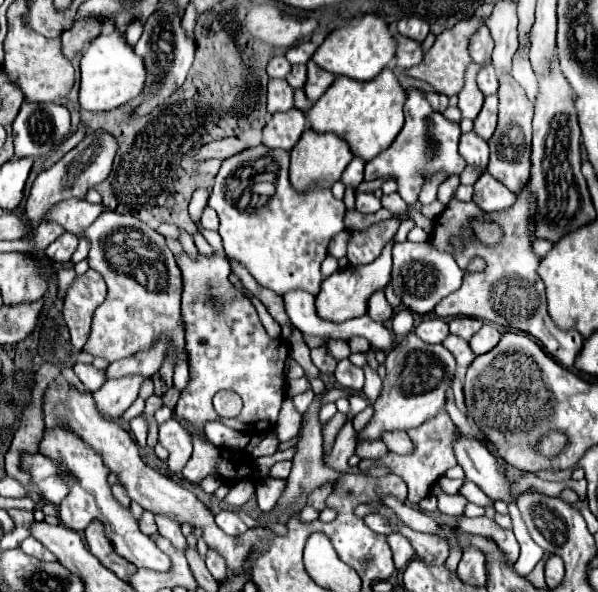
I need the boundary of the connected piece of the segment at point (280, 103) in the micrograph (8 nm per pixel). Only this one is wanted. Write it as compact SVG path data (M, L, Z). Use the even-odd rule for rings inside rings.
M270 79L268 81L268 111L276 113L276 111L286 111L294 107L292 95L294 95L292 87L288 85L286 79Z

